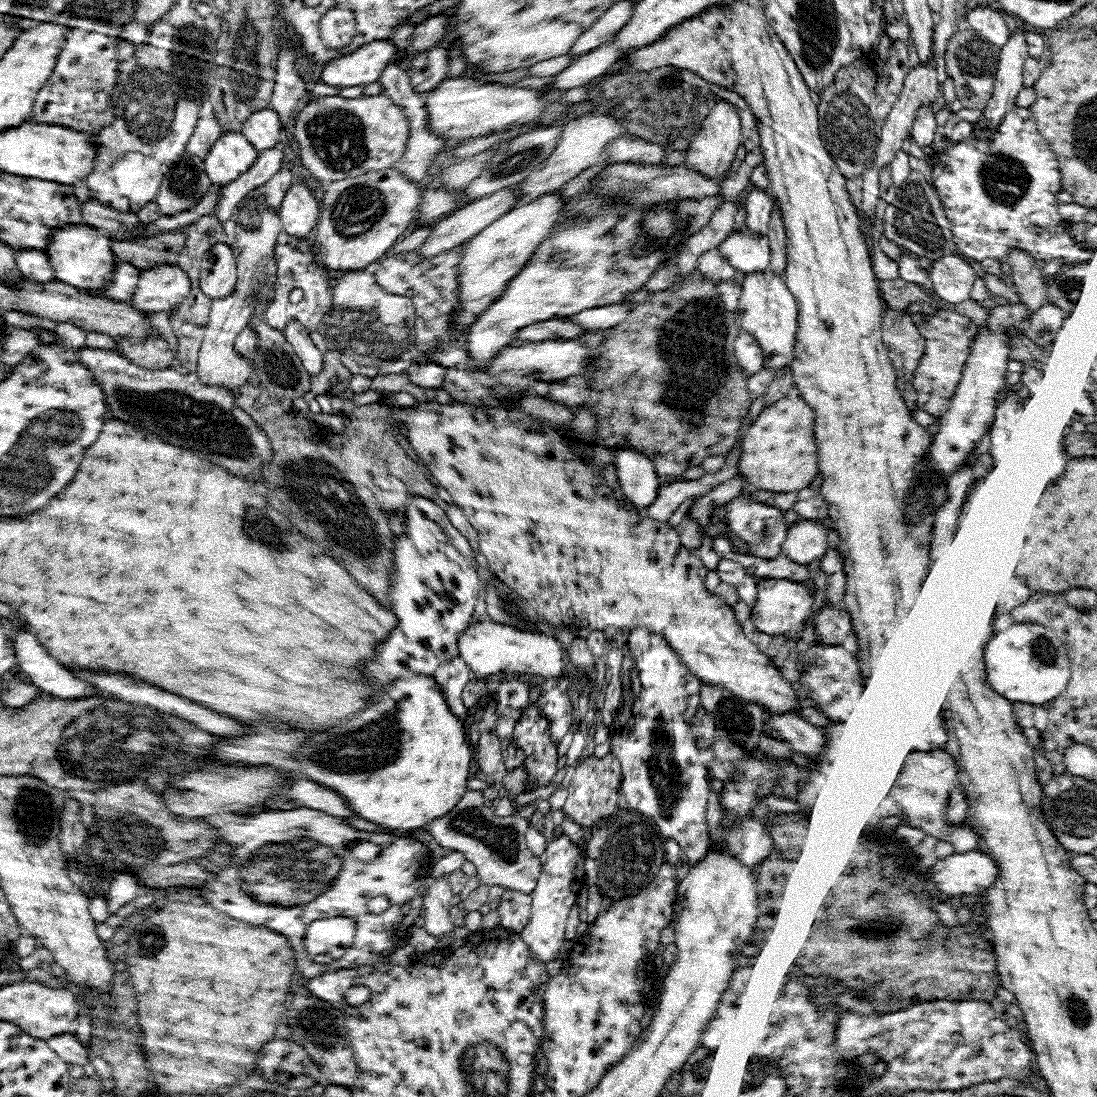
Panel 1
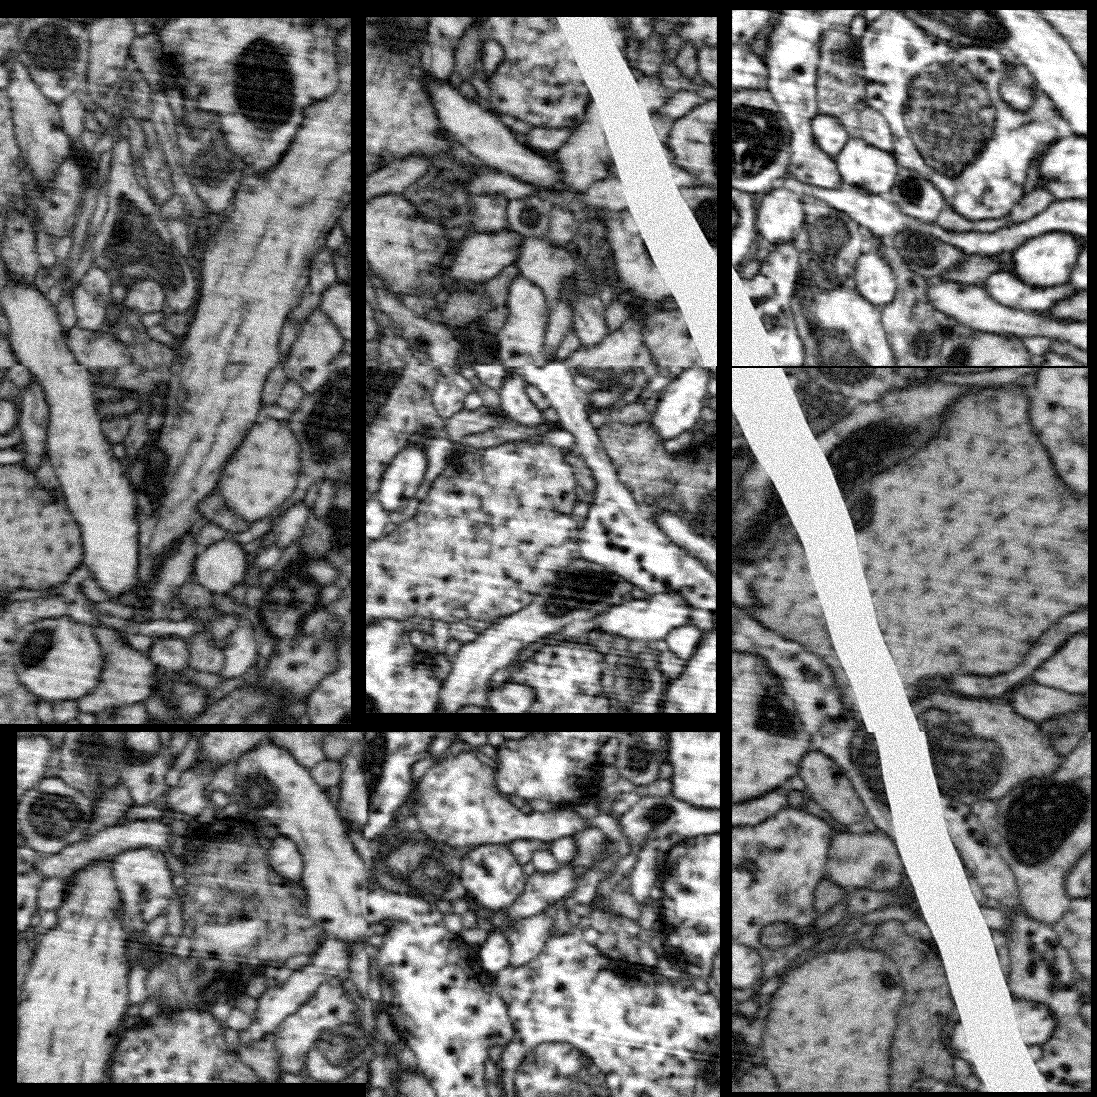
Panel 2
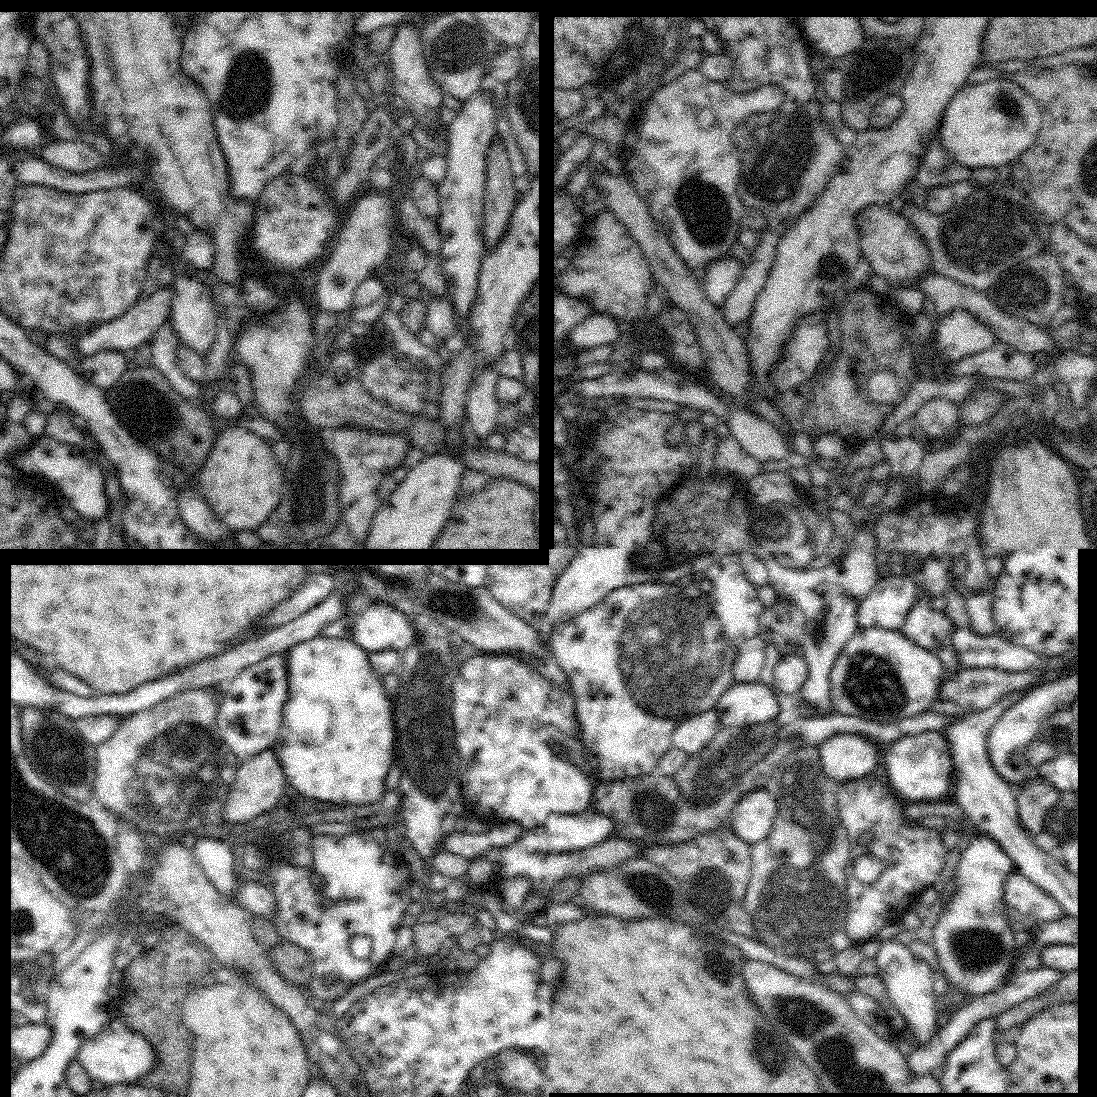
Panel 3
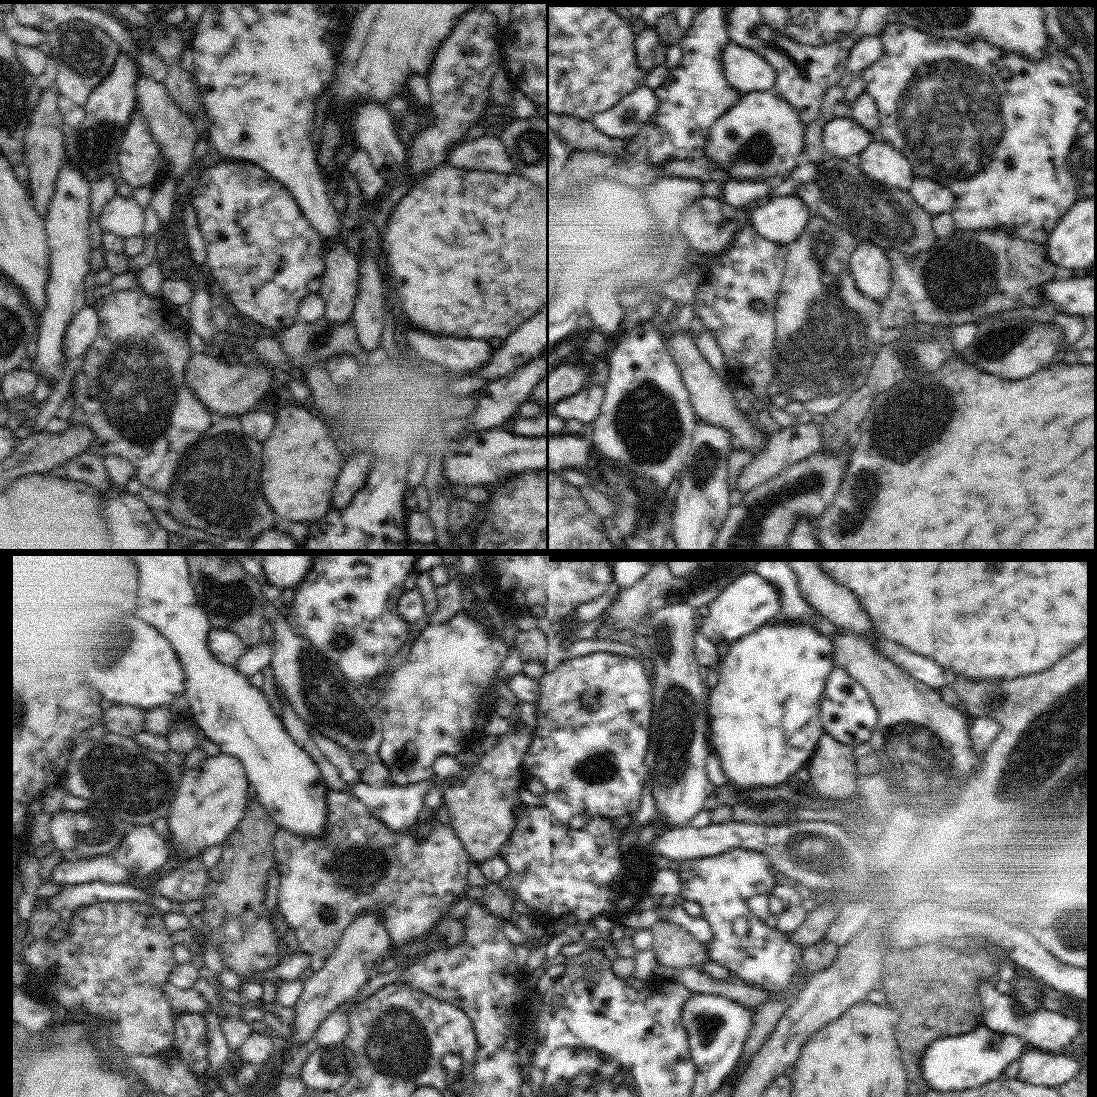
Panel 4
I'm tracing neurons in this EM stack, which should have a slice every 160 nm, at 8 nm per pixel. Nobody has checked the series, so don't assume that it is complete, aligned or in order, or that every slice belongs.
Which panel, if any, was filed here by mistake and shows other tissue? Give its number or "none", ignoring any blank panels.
none

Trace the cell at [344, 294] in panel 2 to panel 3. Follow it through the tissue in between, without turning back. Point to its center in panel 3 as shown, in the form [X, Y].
[136, 326]

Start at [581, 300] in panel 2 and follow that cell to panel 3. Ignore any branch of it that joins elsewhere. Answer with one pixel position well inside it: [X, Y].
[972, 940]

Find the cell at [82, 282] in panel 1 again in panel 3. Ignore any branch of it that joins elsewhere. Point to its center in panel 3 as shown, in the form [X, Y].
[558, 787]

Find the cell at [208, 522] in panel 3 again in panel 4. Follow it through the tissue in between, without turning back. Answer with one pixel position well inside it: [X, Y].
[351, 481]

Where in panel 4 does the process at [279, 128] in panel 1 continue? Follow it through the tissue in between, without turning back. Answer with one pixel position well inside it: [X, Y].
[844, 138]

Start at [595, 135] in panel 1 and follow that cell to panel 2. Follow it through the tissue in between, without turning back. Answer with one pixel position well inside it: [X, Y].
[548, 266]

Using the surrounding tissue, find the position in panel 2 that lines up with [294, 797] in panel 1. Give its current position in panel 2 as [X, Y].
[806, 795]

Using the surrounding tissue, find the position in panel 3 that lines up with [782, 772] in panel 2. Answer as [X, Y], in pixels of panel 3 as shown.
[295, 785]

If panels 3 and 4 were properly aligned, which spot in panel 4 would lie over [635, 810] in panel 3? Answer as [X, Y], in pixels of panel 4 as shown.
[987, 273]

